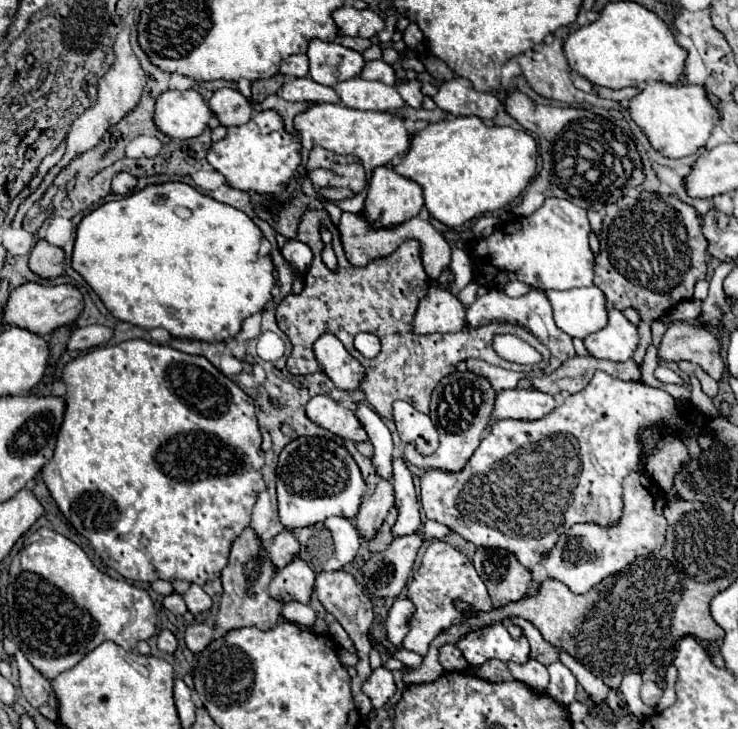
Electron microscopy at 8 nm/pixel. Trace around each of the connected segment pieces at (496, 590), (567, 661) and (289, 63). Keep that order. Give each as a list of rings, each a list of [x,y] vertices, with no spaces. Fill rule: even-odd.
[[[478,548],[474,554],[474,568],[486,584],[494,608],[522,600],[532,582],[530,570],[526,570],[508,550]]]
[[[558,650],[558,658],[560,658],[560,662],[562,662],[564,666],[568,666],[568,668],[572,670],[572,674],[574,674],[576,680],[578,680],[578,684],[582,684],[584,690],[590,694],[592,702],[594,702],[596,706],[604,704],[604,698],[606,698],[606,694],[608,694],[608,686],[606,686],[600,678],[596,678],[588,668],[584,668],[582,664],[578,664],[568,652]]]
[[[294,54],[286,58],[280,66],[280,74],[286,78],[302,78],[308,76],[308,56],[306,54]]]

